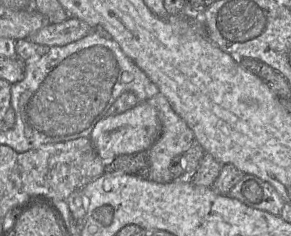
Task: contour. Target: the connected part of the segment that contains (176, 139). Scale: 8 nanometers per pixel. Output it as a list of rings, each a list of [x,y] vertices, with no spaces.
[[[157,94],[146,101],[159,114],[161,134],[149,148],[149,179],[157,183],[169,183],[173,179],[170,164],[174,157],[183,155],[194,141],[194,133],[187,123],[173,110],[165,96]]]

